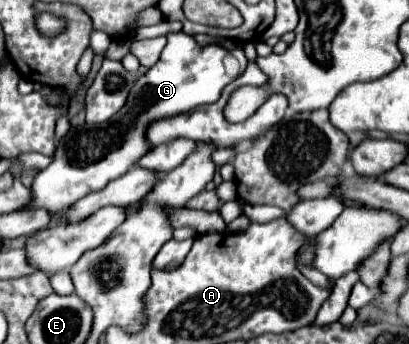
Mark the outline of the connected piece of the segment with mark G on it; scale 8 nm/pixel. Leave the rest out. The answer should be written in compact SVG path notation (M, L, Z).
M169 32L167 46L153 68L149 68L129 90L125 106L105 124L71 126L69 132L57 140L53 162L41 170L33 182L33 204L29 208L45 208L61 212L79 198L97 192L107 182L123 176L129 168L151 152L147 128L163 118L179 116L203 104L219 100L221 90L241 76L247 68L247 58L241 48L197 48L193 38L183 32Z

